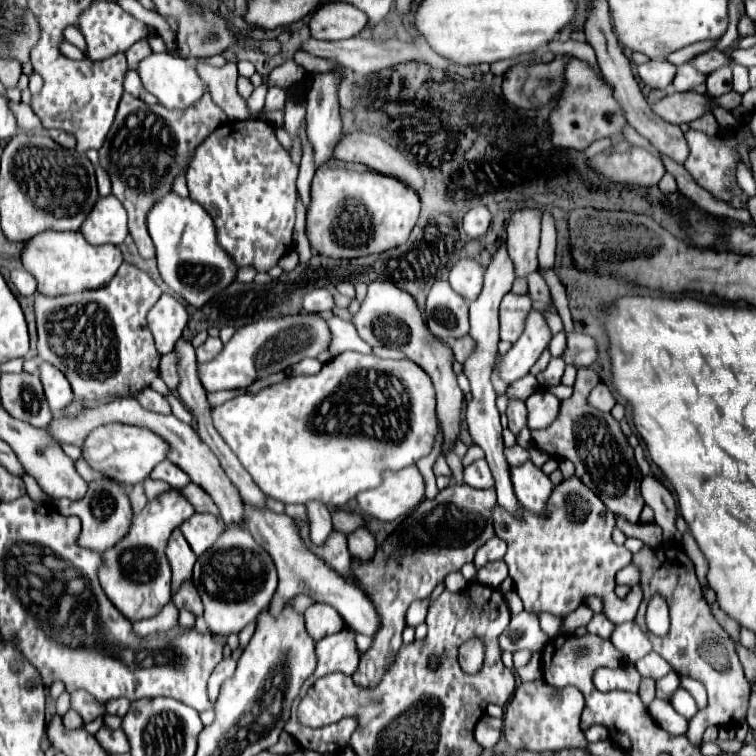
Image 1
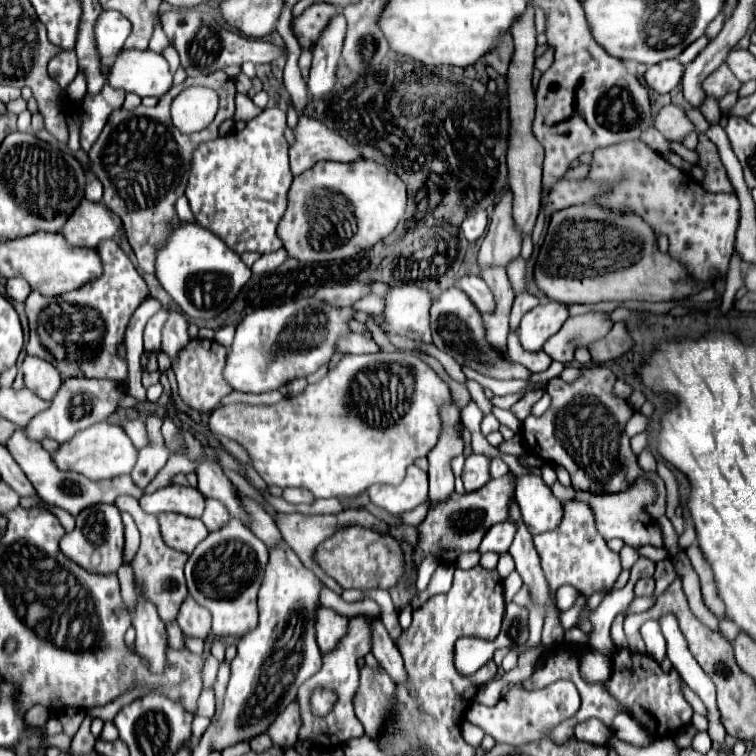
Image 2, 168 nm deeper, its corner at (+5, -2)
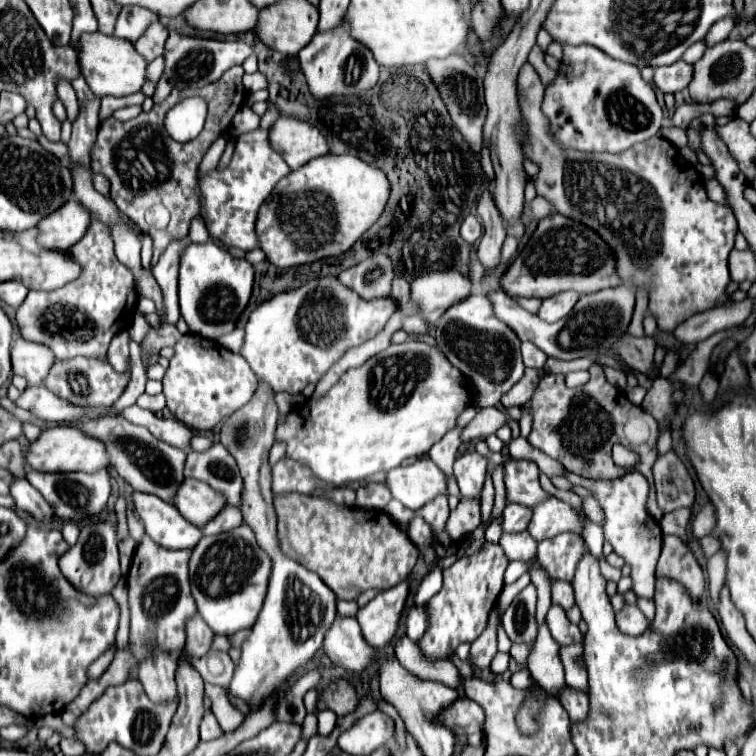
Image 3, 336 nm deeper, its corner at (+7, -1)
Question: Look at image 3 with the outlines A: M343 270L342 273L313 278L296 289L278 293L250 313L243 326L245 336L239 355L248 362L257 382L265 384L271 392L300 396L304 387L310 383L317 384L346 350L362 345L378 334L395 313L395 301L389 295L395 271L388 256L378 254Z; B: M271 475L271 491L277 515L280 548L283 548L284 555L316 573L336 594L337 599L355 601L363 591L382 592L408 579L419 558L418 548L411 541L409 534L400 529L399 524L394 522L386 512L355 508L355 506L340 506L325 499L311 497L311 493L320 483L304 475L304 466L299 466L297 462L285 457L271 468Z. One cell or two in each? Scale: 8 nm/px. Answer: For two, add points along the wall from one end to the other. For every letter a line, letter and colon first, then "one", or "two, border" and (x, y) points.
A: two, border (336, 274), (337, 280), (343, 286), (354, 290), (362, 298), (370, 299), (389, 295)
B: two, border (273, 494), (303, 493), (310, 495)

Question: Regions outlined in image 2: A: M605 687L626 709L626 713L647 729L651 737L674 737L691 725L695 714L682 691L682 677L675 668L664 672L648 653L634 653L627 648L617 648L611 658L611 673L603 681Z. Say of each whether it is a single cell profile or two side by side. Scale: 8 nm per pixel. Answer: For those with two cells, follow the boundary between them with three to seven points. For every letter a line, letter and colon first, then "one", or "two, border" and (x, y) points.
A: one

